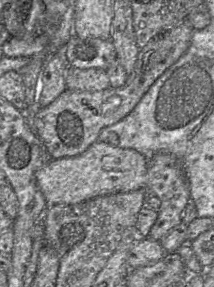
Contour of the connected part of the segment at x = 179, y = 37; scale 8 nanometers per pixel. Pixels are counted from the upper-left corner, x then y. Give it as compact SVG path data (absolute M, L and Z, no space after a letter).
M188 19L166 31L150 42L138 52L134 70L127 75L125 84L119 88L108 88L100 91L72 91L65 89L53 102L43 108L36 109L29 118L32 119L34 133L42 141L53 159L74 157L83 153L92 143L98 140L102 128L113 125L127 116L139 103L143 95L165 70L172 66L189 48L194 28Z

